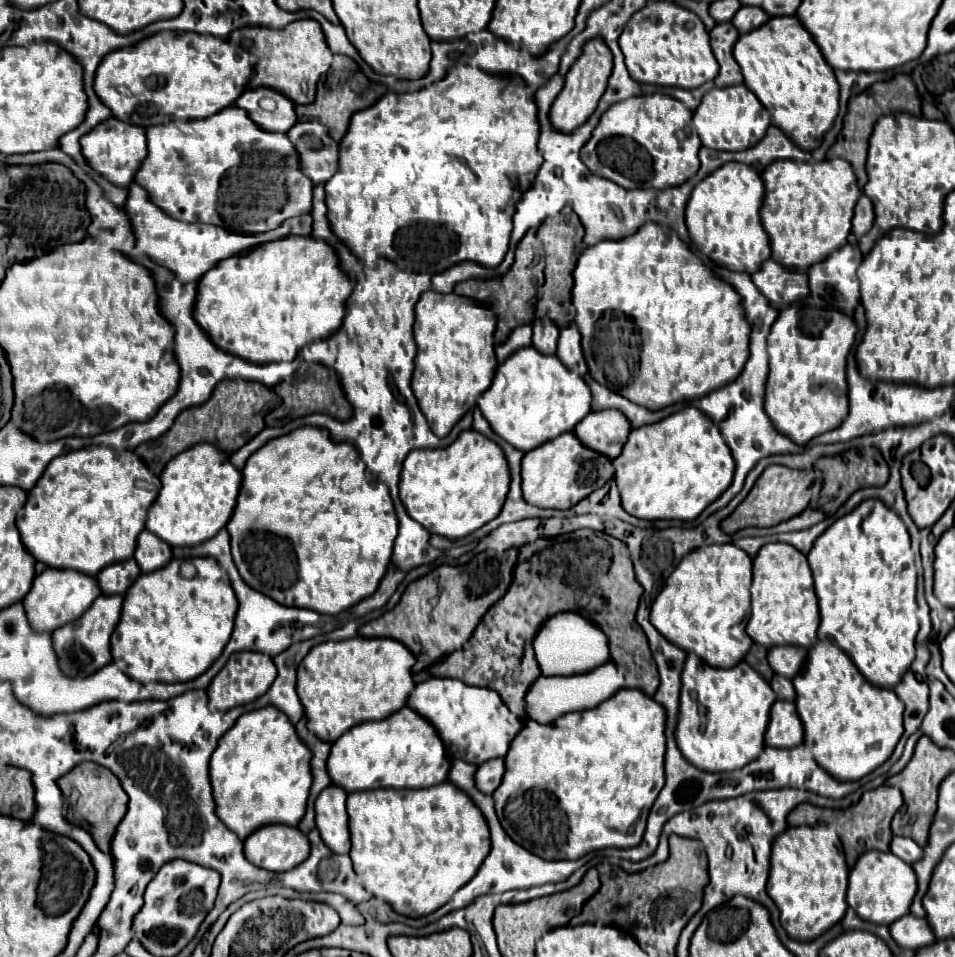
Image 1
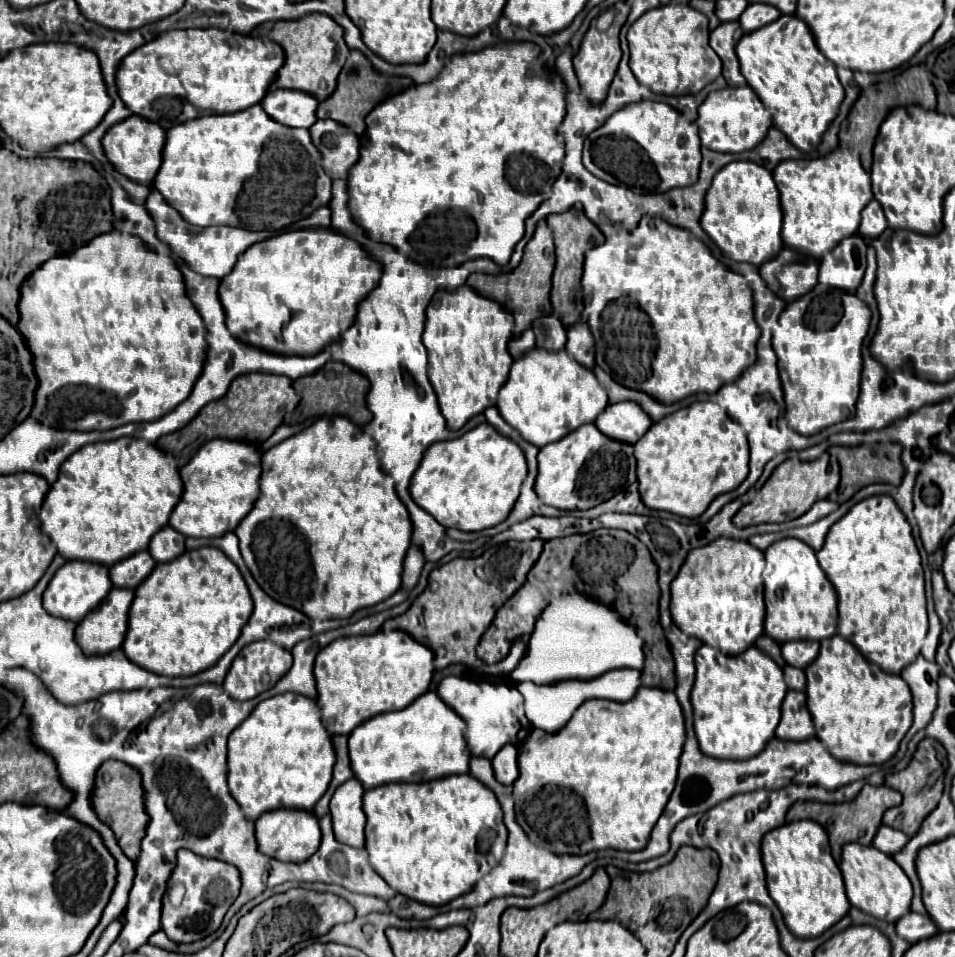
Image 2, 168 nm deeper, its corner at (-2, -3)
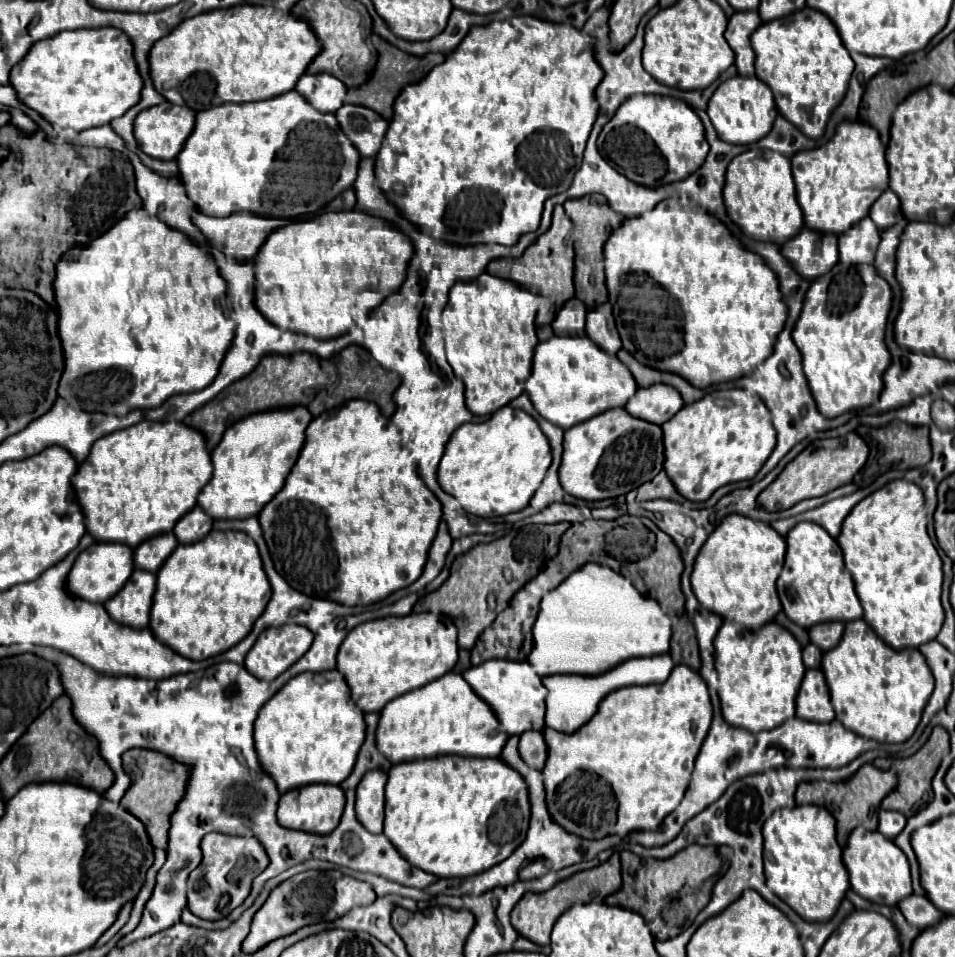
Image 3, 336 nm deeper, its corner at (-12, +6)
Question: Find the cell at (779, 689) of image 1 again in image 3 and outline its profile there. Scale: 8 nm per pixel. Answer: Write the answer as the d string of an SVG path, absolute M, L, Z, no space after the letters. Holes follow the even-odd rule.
M810 644L810 646L806 646L806 648L802 650L802 658L804 658L804 666L806 666L808 670L812 670L812 668L820 668L822 650L820 650L818 646Z

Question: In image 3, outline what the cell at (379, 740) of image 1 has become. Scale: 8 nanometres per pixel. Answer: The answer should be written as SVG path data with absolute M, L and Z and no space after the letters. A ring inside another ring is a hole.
M454 672L426 684L420 692L408 692L408 696L392 700L392 704L380 712L376 728L376 748L390 764L446 754L462 758L496 758L506 738L508 734L498 726L490 706L472 692L460 674Z

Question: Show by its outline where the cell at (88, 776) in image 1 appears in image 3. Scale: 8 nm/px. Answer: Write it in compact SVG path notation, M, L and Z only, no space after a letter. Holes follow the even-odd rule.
M128 750L122 756L122 766L124 772L130 774L130 788L126 790L124 798L120 800L122 808L132 812L132 816L136 816L146 832L148 838L152 840L154 848L166 848L166 834L168 834L168 822L170 822L170 814L174 812L178 800L184 794L186 788L186 780L188 780L188 768L174 762L172 758L168 758L166 754L160 752L148 752L148 750Z

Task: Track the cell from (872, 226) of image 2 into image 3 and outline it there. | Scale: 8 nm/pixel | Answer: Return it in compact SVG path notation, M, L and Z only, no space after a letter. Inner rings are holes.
M886 190L870 208L870 218L874 220L874 224L880 230L886 230L890 226L894 226L896 222L902 220L902 212L900 212L900 202L898 196L892 190Z

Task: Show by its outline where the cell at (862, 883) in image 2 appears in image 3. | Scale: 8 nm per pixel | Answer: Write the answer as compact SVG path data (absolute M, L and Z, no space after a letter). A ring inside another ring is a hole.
M862 826L854 828L842 858L850 874L852 890L860 894L862 898L872 900L876 904L898 906L898 902L904 896L912 894L912 874L910 874L910 862L906 854L890 838L882 836L880 832L870 832Z

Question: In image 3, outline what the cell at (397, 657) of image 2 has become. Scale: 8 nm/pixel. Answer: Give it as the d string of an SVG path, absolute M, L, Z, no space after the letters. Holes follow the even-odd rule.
M420 612L420 614L408 614L408 616L386 616L378 620L364 622L348 636L344 638L344 644L340 644L340 652L336 654L336 668L342 672L346 684L350 686L352 692L352 702L354 706L368 714L368 712L380 712L390 700L418 690L426 686L428 682L434 682L436 678L444 676L446 672L452 670L452 666L458 660L458 644L456 644L456 628L452 620L446 620L438 612Z

